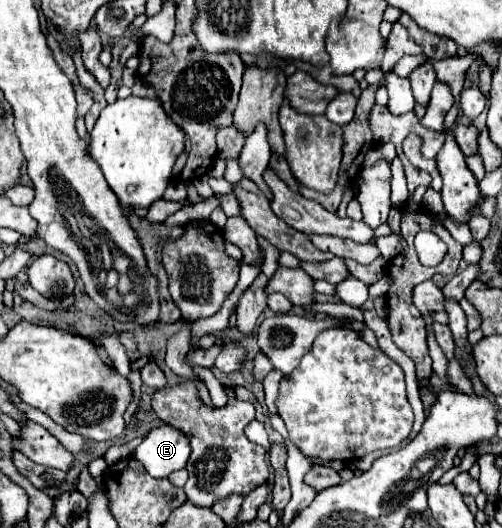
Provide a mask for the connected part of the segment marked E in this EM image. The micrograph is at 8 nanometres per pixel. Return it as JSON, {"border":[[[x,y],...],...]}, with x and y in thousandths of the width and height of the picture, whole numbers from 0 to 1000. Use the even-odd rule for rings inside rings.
{"border":[[[321,805],[289,824],[265,866],[281,873],[301,903],[333,903],[337,896],[369,884],[376,858],[376,828],[361,813]]]}

